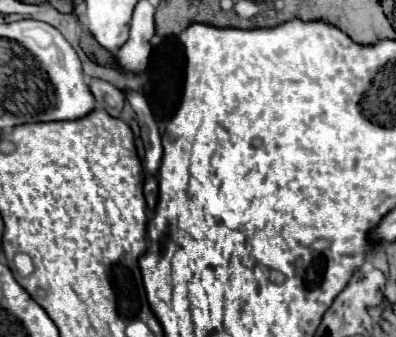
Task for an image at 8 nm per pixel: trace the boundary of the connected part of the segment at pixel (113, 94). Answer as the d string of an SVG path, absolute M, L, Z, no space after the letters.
M91 79L89 89L99 107L103 107L111 117L119 117L123 105L125 105L125 97L117 87L113 87L111 83L101 81L101 79Z

